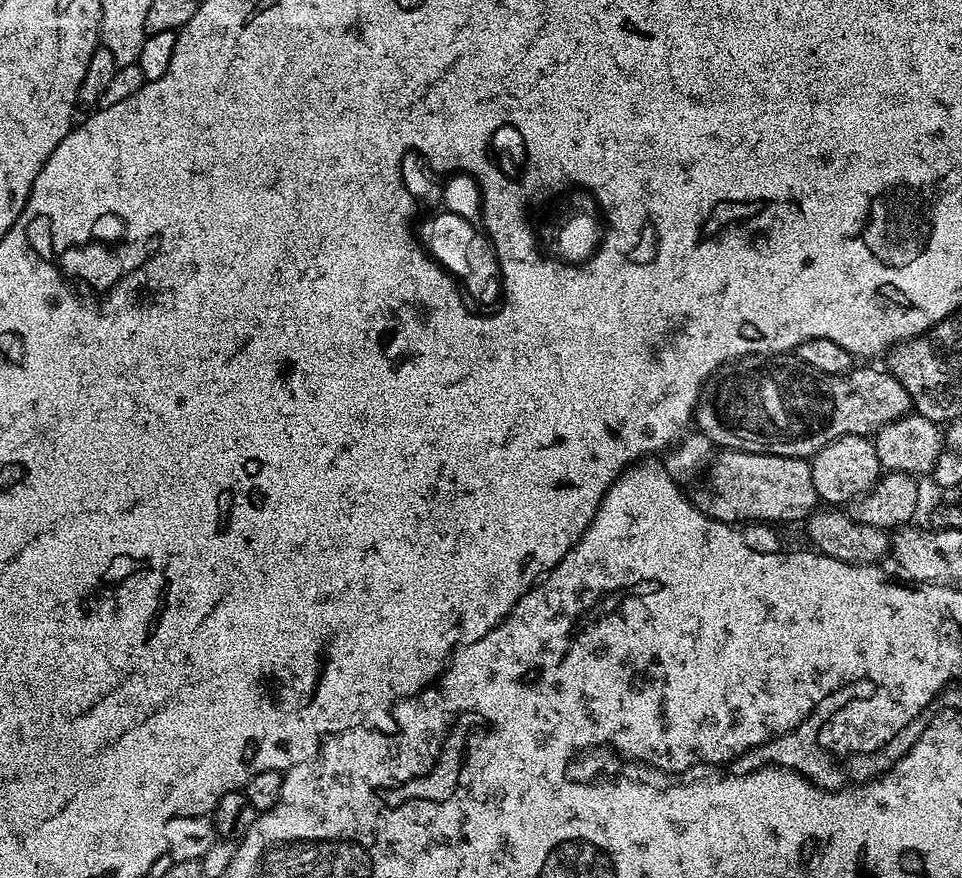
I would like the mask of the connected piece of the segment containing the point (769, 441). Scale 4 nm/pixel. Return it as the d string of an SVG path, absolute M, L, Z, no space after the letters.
M794 354L778 356L741 356L713 372L700 390L694 424L720 450L757 452L767 456L811 458L822 446L843 436L871 437L891 420L901 420L913 411L912 399L887 370L855 367L843 376L825 375L797 359Z

